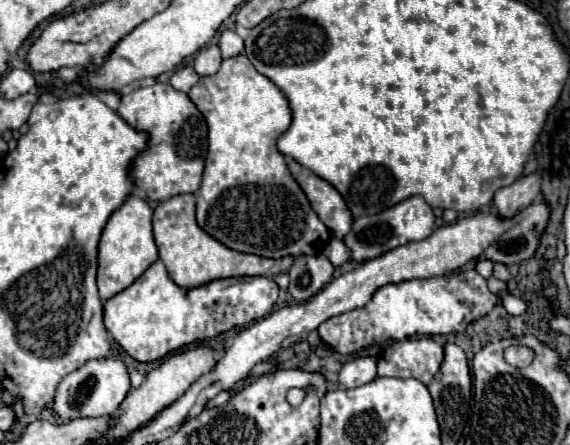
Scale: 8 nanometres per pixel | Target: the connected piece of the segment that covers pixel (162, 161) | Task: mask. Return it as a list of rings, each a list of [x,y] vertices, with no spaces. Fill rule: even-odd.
[[[155,83],[123,95],[117,113],[131,127],[149,133],[147,151],[141,153],[141,159],[135,159],[131,167],[131,179],[149,199],[165,201],[199,189],[207,155],[207,123],[187,93],[181,93],[167,83]]]

